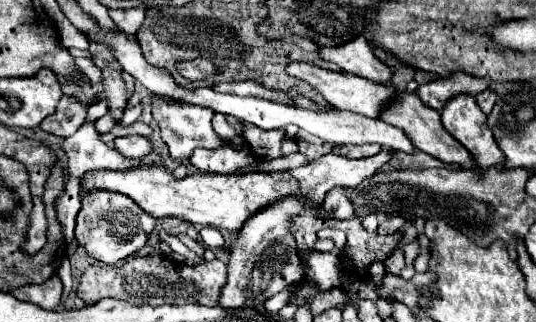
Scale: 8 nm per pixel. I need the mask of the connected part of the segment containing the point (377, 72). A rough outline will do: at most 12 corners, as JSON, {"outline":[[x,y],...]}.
{"outline":[[365,34],[321,48],[323,60],[377,84],[391,82]]}

